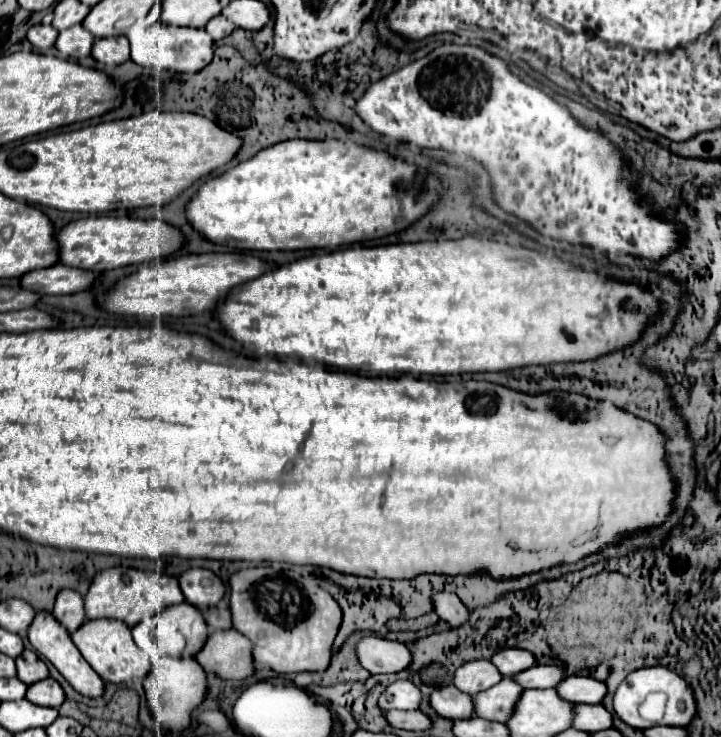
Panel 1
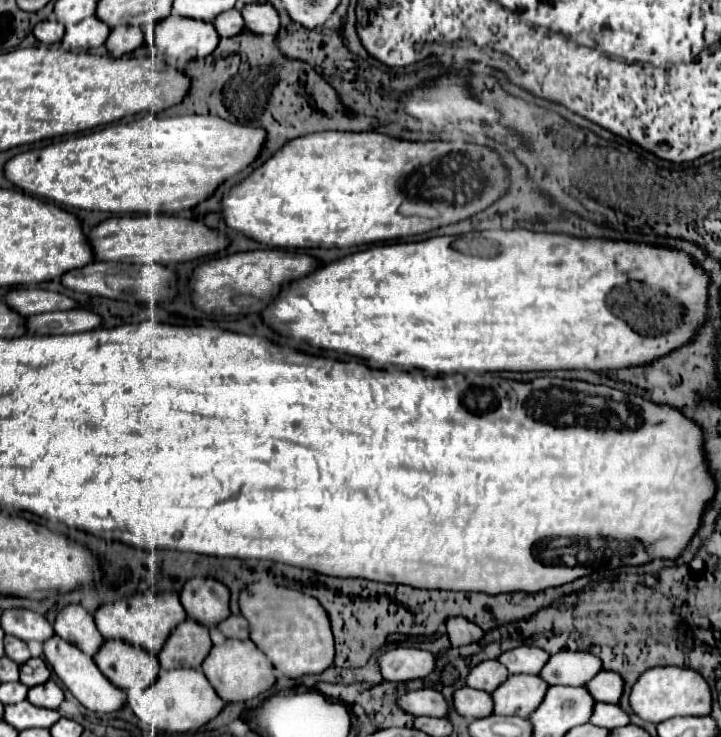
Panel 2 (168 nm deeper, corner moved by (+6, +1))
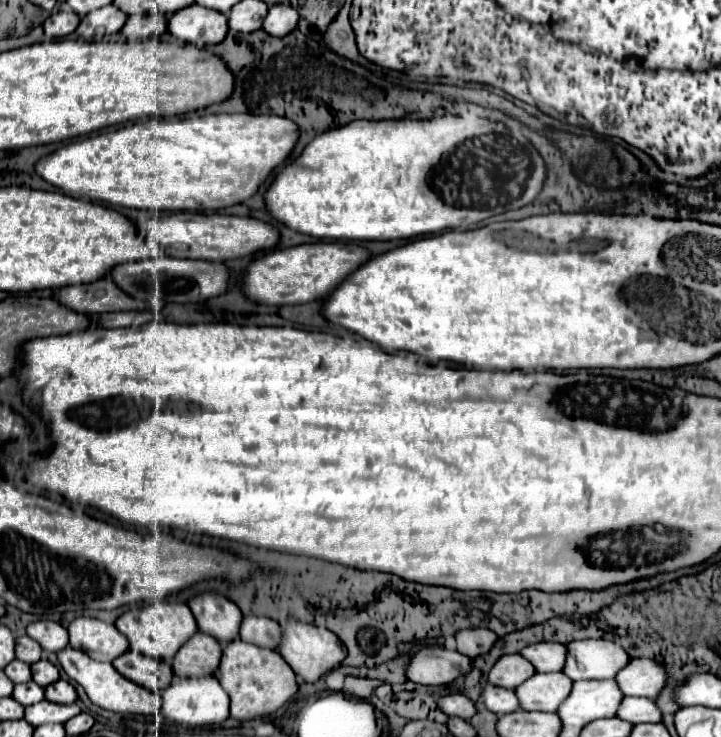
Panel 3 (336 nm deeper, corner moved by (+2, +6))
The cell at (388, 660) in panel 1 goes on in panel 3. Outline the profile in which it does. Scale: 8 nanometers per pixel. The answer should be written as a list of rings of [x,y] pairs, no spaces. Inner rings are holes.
[[[425,647],[407,667],[407,679],[421,685],[449,685],[471,671],[471,659],[445,647]]]

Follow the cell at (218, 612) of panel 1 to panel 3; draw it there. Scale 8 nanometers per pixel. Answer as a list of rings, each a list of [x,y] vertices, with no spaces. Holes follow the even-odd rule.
[[[249,615],[241,623],[241,639],[253,645],[259,645],[263,649],[277,651],[283,637],[283,629],[277,621],[267,617],[255,617]]]

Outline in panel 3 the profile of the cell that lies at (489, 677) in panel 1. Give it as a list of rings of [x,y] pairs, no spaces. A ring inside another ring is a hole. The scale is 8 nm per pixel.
[[[523,655],[501,657],[489,671],[489,683],[505,689],[517,689],[523,681],[535,675],[535,667]]]

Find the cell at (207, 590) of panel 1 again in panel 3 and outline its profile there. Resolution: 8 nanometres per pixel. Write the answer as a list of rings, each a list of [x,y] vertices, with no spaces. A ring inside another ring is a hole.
[[[197,595],[189,601],[189,609],[195,615],[199,631],[215,637],[221,647],[227,647],[233,639],[239,637],[239,625],[243,621],[243,615],[239,607],[223,595]]]

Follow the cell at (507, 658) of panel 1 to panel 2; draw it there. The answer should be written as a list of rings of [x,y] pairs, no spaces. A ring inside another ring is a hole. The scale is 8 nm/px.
[[[517,646],[497,658],[511,674],[537,674],[549,660],[549,654],[537,646]]]

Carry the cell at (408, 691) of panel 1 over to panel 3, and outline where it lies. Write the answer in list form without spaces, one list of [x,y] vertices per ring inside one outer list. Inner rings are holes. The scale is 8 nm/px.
[[[453,693],[453,695],[449,695],[449,697],[441,697],[441,699],[439,699],[439,707],[441,707],[441,711],[447,713],[449,717],[461,717],[461,719],[465,719],[465,721],[469,721],[469,719],[477,713],[475,703],[473,703],[469,697],[461,695],[461,693]]]

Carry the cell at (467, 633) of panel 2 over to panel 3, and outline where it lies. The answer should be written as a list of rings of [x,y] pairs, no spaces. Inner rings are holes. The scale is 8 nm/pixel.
[[[471,629],[457,633],[457,651],[467,657],[479,657],[491,651],[499,637],[489,629]]]

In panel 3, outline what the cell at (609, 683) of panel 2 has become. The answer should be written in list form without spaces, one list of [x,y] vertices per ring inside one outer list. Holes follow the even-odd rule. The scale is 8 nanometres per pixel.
[[[631,659],[629,665],[617,673],[617,683],[625,695],[657,699],[667,685],[667,671],[657,661]]]

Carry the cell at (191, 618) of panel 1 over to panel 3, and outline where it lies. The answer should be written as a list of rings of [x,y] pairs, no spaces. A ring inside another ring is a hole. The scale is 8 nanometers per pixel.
[[[197,633],[173,659],[173,671],[179,677],[205,677],[215,675],[221,661],[221,645],[205,635]]]

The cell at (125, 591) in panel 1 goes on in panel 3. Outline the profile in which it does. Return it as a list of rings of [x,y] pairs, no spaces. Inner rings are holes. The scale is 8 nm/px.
[[[153,603],[143,609],[131,609],[123,613],[115,625],[129,639],[131,651],[137,651],[141,655],[149,655],[155,659],[163,659],[169,663],[173,661],[181,645],[185,645],[199,631],[195,617],[185,603]]]

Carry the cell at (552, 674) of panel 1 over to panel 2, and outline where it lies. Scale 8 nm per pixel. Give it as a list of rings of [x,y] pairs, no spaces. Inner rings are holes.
[[[559,652],[549,658],[539,676],[551,686],[583,686],[599,670],[601,660],[589,652]]]

